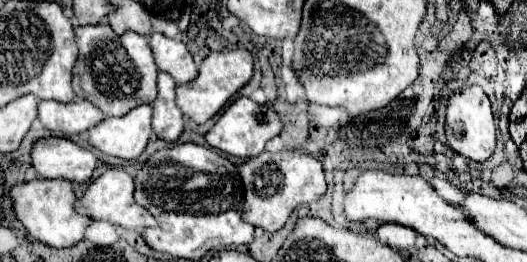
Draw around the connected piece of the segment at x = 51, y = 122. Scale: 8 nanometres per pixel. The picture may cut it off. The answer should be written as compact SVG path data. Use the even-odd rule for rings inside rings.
M74 99L66 105L58 101L40 101L38 119L50 131L72 135L72 133L84 133L92 125L98 125L98 121L104 119L104 113L100 113L96 105L84 99Z

